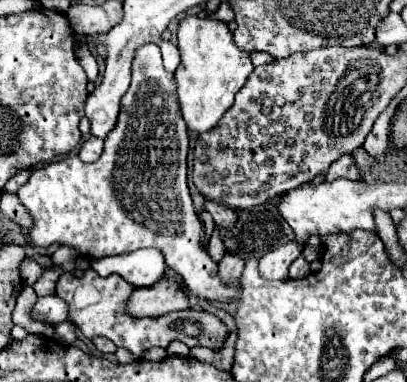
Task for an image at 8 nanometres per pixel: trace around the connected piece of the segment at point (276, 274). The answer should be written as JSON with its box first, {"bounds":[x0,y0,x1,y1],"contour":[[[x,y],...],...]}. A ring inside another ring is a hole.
{"bounds":[260,240,302,280],"contour":[[[292,240],[260,258],[260,274],[264,274],[264,278],[268,280],[288,278],[288,268],[300,254],[302,246],[296,240]]]}

